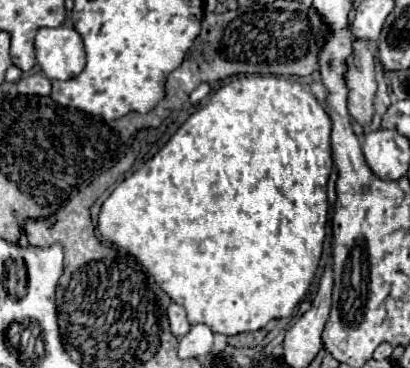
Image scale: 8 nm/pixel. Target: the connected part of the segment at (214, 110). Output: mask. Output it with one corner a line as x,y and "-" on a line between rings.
240,74
240,77
235,78
232,83
220,87
202,109
192,113
188,121
176,131
176,135
170,137
170,141
150,161
146,161
140,171
132,173
112,191
112,195
104,201
100,209
98,217
100,235
112,241
114,245
128,249
156,279
156,283
168,291
170,299
186,309
188,321
192,325
204,323
214,333
238,335
246,331
258,331
272,319
290,317
296,305
304,299
322,255
322,243
326,235
324,225
328,219
326,183
332,171
330,131
332,121
312,95
310,85
302,86
295,80
295,76

